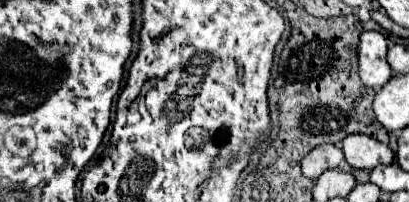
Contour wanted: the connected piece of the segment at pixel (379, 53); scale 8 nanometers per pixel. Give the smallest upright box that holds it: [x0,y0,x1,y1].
[359,32,393,90]

